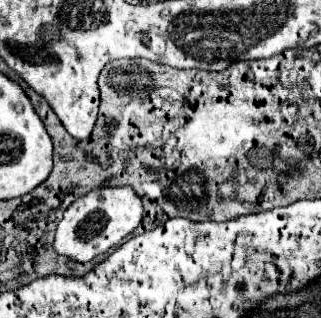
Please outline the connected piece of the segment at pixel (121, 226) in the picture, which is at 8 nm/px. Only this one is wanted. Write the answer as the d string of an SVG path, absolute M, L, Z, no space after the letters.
M97 188L89 194L77 198L63 214L63 220L57 226L53 248L59 256L65 256L73 262L87 264L95 256L107 252L127 238L143 218L143 206L133 188Z

